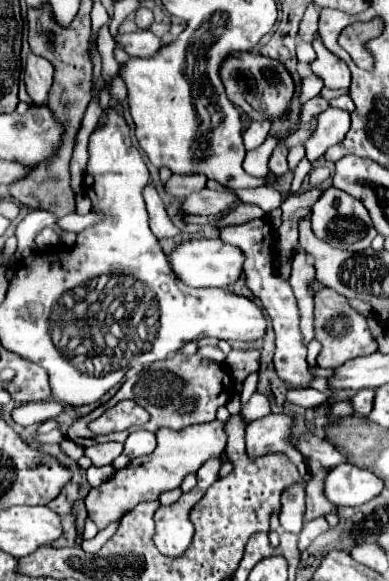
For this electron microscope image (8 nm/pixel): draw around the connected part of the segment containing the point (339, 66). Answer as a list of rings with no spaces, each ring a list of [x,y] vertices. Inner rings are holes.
[[[319,36],[315,38],[313,42],[313,48],[317,52],[317,60],[311,64],[313,72],[317,76],[323,78],[325,86],[327,88],[349,88],[351,84],[351,74],[347,70],[347,64],[337,58],[335,54],[331,54],[321,42],[319,42]]]

